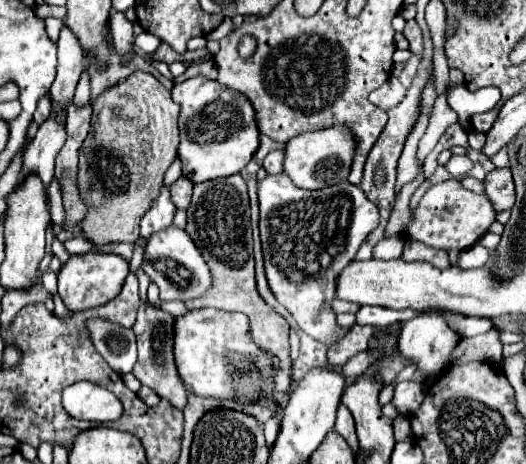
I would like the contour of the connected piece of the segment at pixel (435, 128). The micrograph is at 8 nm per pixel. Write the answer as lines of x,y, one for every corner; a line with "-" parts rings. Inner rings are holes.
444,91
442,95
438,95
438,99
434,103
434,109
432,109
432,115
430,115
430,125
428,125
426,133
424,133
424,137
420,139
420,151
418,151
420,159
424,159
434,149
434,145
438,143
438,139
442,137
442,133
450,125
454,125
458,121
458,117
450,109
446,97
448,97
448,91

